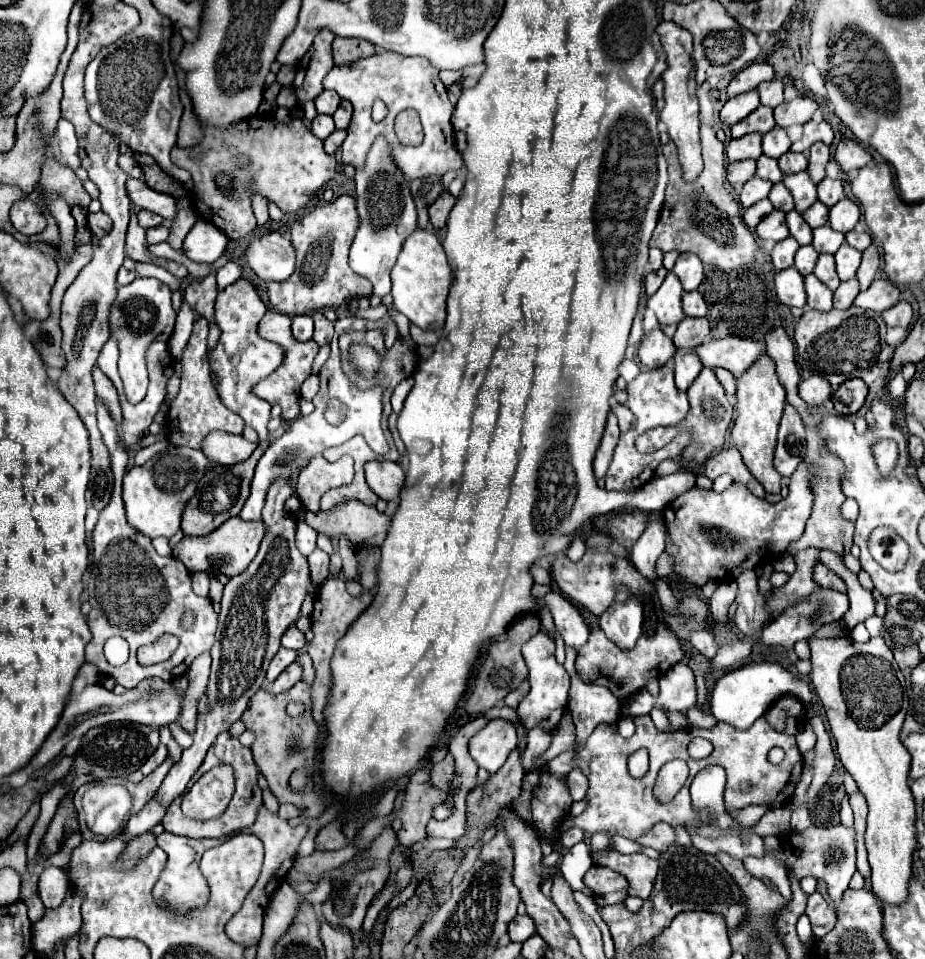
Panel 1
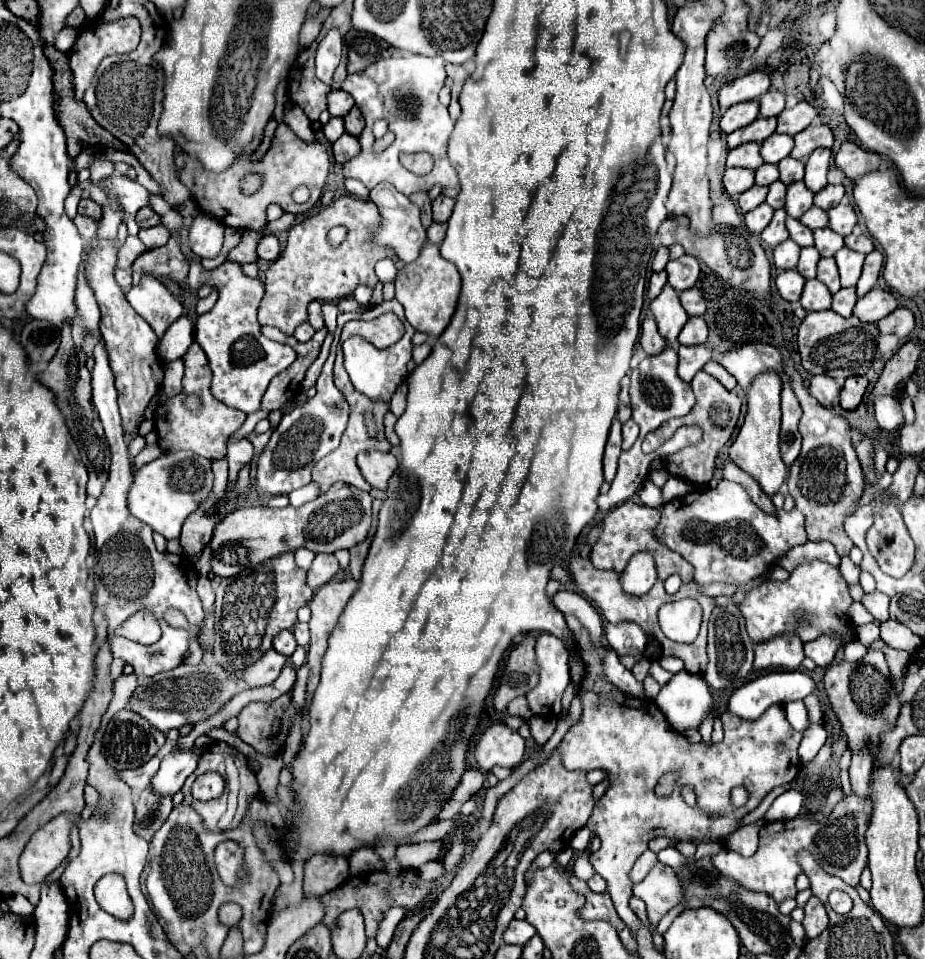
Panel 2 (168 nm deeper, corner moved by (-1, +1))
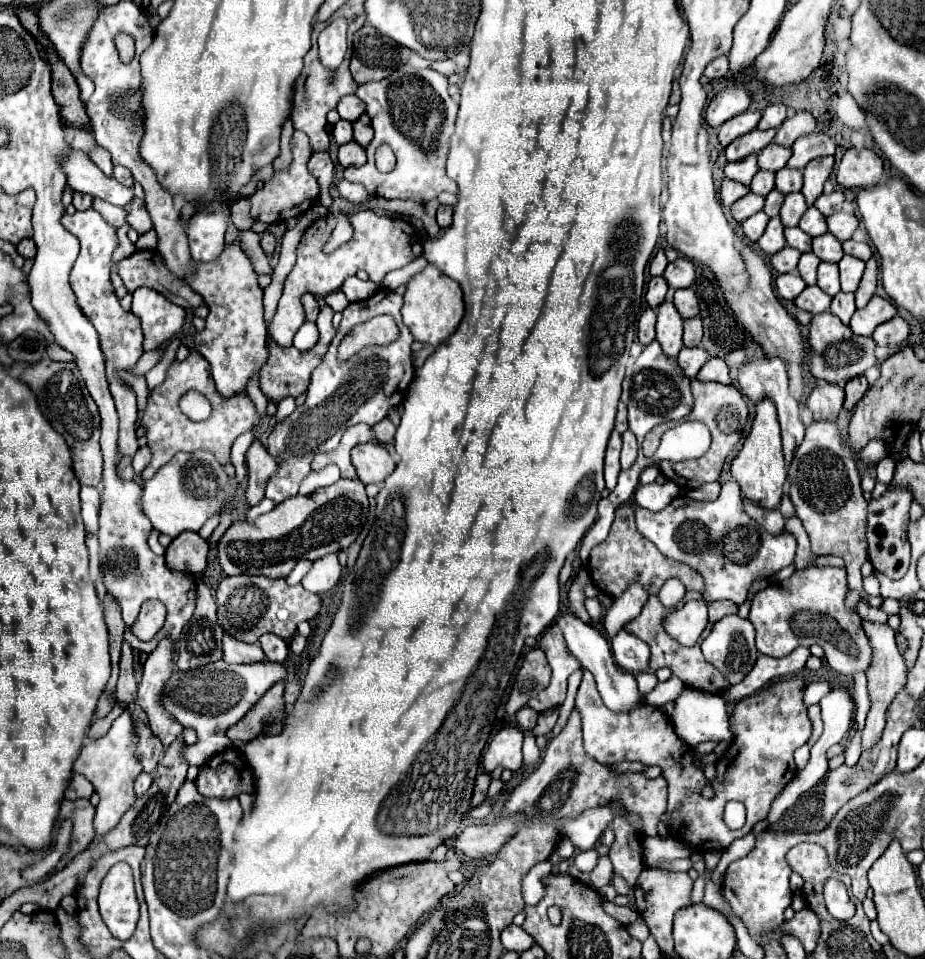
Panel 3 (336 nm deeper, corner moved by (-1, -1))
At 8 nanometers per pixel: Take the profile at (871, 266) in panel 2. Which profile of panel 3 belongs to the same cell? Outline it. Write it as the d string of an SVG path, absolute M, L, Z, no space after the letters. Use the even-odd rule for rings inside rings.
M870 258L866 262L864 276L856 290L856 308L864 308L870 302L870 298L876 292L876 284L878 284L878 266L876 266L876 258Z

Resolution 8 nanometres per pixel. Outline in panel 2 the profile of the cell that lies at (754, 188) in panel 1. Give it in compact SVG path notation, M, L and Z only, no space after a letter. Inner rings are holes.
M752 186L752 188L748 188L746 192L742 192L740 194L740 198L738 198L738 206L740 206L740 210L746 214L746 212L750 212L750 210L754 210L756 206L760 206L764 200L766 200L766 194L768 194L768 186Z

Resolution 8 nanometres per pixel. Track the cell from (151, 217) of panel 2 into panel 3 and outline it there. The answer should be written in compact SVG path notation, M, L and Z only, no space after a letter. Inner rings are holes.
M134 198L134 200L130 202L126 222L128 222L138 234L146 234L146 232L152 228L152 220L150 220L146 208L144 208L144 200Z

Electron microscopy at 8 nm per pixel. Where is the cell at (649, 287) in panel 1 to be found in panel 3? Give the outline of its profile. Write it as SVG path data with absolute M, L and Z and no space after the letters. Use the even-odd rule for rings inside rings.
M652 278L648 282L648 290L646 290L646 300L650 308L658 308L668 296L668 284L664 278Z

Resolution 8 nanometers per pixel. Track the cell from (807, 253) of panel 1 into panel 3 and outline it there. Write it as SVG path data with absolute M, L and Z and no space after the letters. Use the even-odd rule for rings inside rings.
M806 252L802 254L800 262L798 262L798 272L802 276L802 280L808 284L808 286L814 286L816 284L816 268L818 268L820 260L818 256L814 256L812 252Z

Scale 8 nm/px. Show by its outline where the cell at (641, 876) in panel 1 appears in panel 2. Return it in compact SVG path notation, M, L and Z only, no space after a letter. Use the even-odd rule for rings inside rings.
M658 862L640 884L634 884L634 896L646 902L650 922L658 924L660 918L680 902L682 886L678 886L674 870Z

